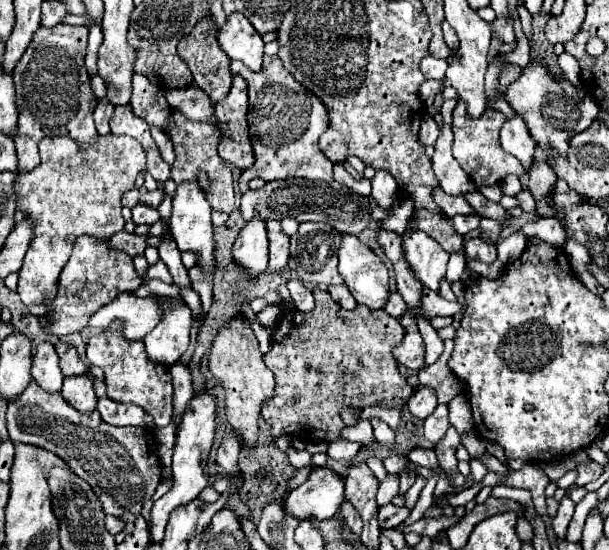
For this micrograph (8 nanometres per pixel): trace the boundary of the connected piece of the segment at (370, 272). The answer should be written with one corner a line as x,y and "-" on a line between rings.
343,235
341,249
339,249
339,273
345,279
351,295
355,297
357,303
367,305
371,311
383,309
383,305
387,303
387,295
389,295
389,275
387,275
387,267
355,235

